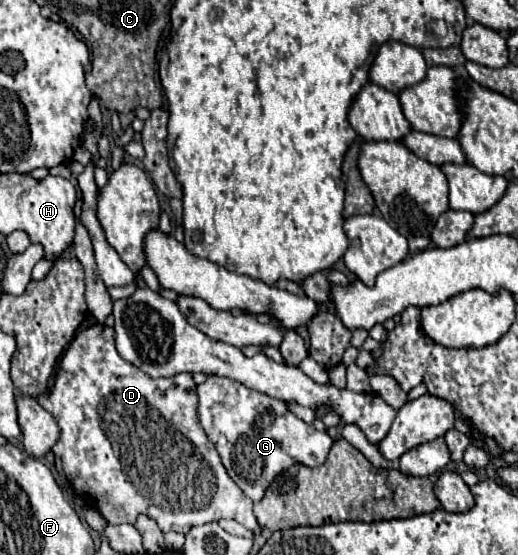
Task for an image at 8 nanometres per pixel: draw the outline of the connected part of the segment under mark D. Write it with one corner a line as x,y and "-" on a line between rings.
93,325
71,341
59,363
55,385
35,399
55,417
61,429
53,453
61,457
67,479
75,491
85,491
89,507
97,509
109,523
135,523
139,515
147,515
157,521
163,533
187,533
191,527
229,517
253,529
253,535
261,535
263,527
253,515
253,501
227,475
215,445
201,429
197,417
197,383
191,373
153,379
117,353
113,327

